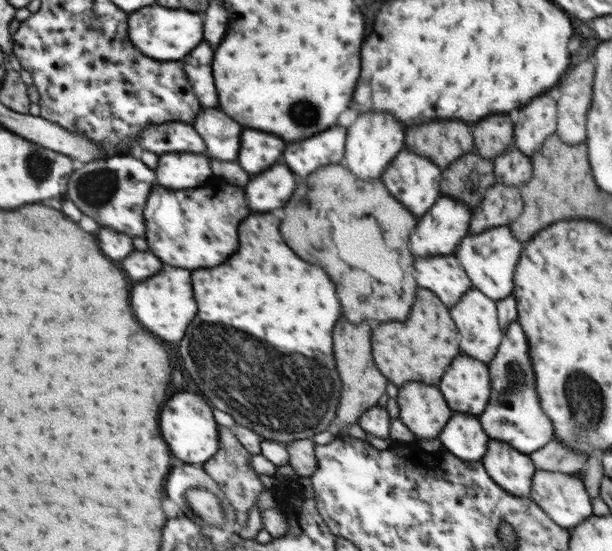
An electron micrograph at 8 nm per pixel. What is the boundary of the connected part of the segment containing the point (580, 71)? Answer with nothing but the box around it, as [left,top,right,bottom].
[557,59,594,145]

